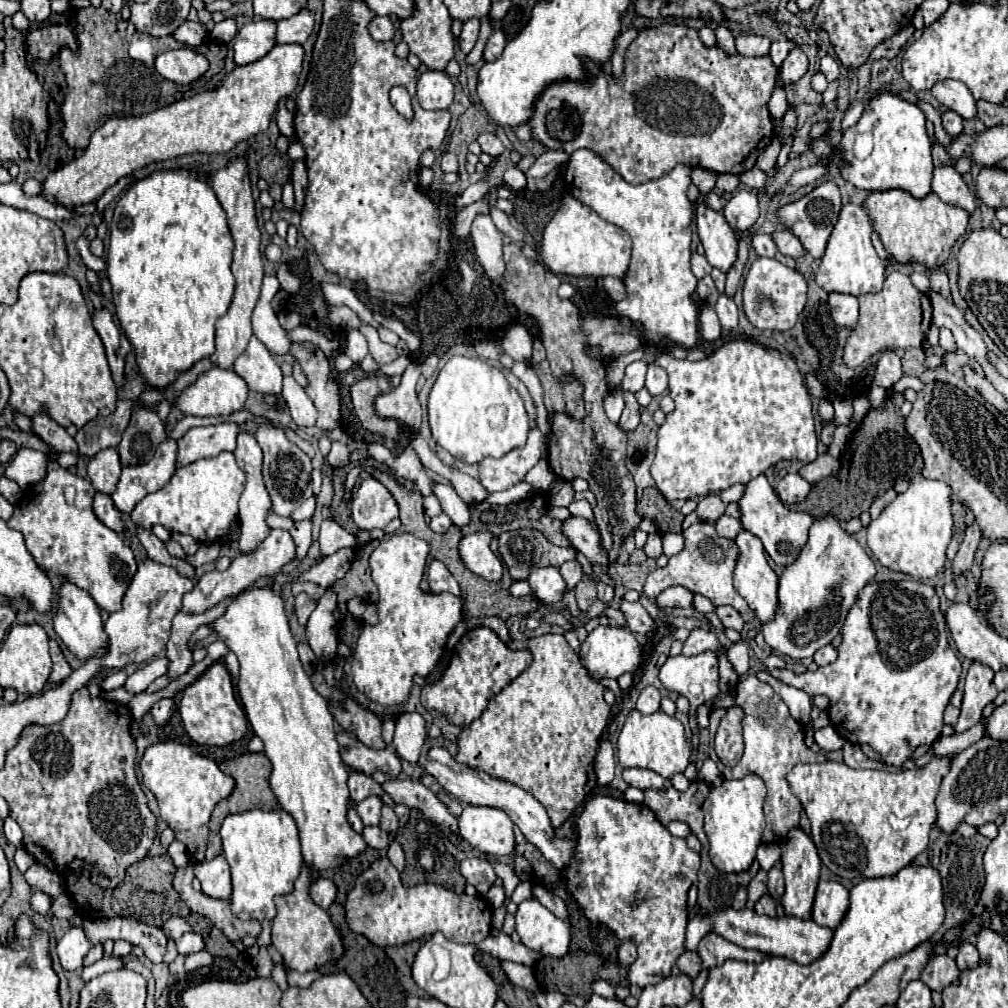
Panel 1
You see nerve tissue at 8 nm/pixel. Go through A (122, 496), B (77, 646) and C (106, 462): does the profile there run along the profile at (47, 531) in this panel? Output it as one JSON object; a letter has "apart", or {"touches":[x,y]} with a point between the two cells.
{"A":"apart","B":{"touches":[84,590]},"C":{"touches":[92,484]}}

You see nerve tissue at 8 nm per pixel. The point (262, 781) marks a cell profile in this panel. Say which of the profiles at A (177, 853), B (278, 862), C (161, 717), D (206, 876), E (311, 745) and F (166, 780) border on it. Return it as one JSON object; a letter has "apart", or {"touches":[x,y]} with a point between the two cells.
{"A":"apart","B":{"touches":[236,813]},"C":"apart","D":{"touches":[214,857]},"E":{"touches":[269,779]},"F":{"touches":[216,805]}}

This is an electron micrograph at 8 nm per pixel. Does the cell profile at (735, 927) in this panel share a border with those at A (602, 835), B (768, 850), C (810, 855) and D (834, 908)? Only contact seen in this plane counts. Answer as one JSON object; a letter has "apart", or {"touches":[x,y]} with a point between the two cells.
{"A":{"touches":[685,932]},"B":"apart","C":{"touches":[798,918]},"D":{"touches":[822,925]}}

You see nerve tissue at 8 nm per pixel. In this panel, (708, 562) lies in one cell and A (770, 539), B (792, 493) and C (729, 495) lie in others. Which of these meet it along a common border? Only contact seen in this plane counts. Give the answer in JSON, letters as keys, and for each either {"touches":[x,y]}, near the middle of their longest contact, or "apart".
{"A":"apart","B":"apart","C":"apart"}

